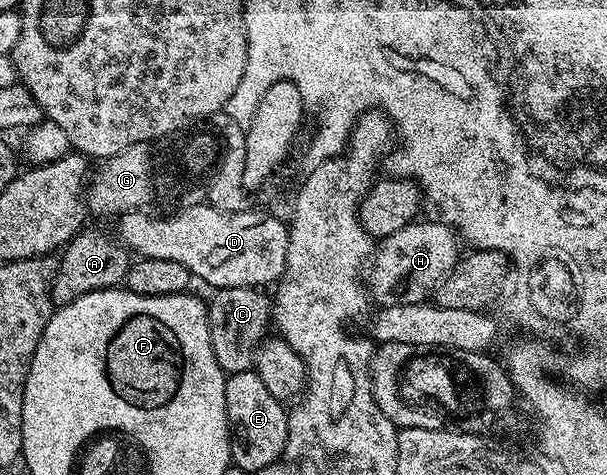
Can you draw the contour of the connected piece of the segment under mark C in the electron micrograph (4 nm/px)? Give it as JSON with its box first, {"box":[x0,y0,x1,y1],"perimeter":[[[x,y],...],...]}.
{"box":[207,287,272,374],"perimeter":[[[230,287],[215,290],[207,302],[208,326],[210,327],[210,347],[214,347],[214,359],[224,374],[237,373],[252,369],[256,360],[256,351],[265,337],[269,336],[272,319],[272,302],[269,294],[259,288]]]}

